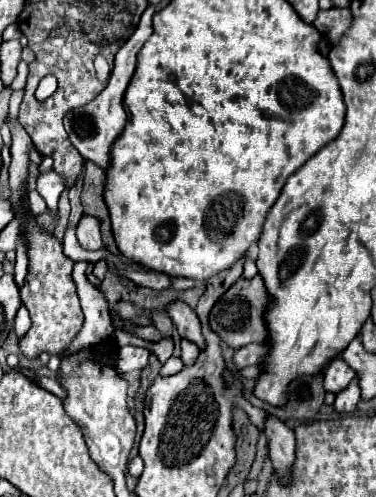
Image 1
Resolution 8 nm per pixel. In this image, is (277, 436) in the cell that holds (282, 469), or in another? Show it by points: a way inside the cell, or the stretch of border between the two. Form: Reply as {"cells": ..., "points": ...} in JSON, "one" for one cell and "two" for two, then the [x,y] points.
{"cells":"one","points":[[279,455]]}

